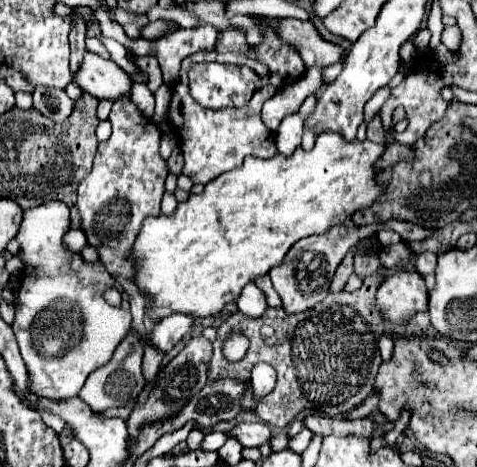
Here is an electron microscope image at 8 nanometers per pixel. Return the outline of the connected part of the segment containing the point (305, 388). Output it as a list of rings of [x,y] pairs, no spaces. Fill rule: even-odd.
[[[413,264],[393,266],[377,270],[365,278],[363,286],[355,292],[329,292],[325,302],[319,302],[313,310],[301,314],[285,314],[281,308],[267,308],[259,318],[247,318],[243,312],[231,314],[219,328],[213,340],[213,356],[209,360],[209,378],[235,378],[245,384],[241,398],[243,412],[255,412],[265,424],[285,428],[299,412],[315,410],[327,416],[345,416],[345,412],[357,408],[371,392],[373,378],[381,366],[381,354],[377,350],[377,338],[385,332],[383,326],[391,326],[375,308],[375,294],[383,280],[399,270],[415,272]],[[239,330],[249,338],[251,348],[247,356],[231,364],[223,358],[221,346],[229,332]],[[257,362],[267,362],[277,372],[277,384],[273,392],[261,400],[253,398],[251,370]]]

